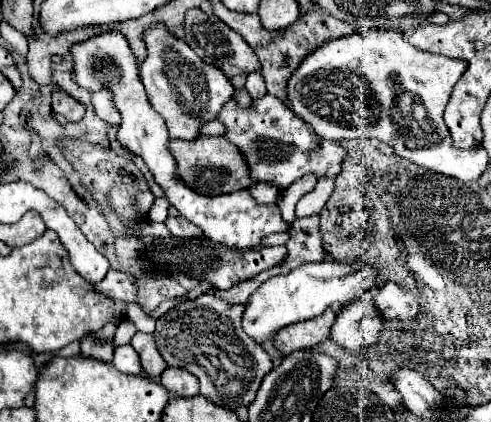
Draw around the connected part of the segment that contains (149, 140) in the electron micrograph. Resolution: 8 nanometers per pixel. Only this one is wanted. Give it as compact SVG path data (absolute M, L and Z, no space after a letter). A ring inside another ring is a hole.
M109 31L99 35L97 39L83 41L79 45L71 47L71 55L75 61L75 81L85 87L87 91L99 91L99 89L111 89L115 95L115 105L121 111L121 125L117 131L117 141L127 147L131 153L139 155L145 165L149 167L155 183L163 189L169 203L191 223L195 223L207 239L213 239L215 243L221 243L225 247L233 247L237 251L249 251L253 247L261 245L261 239L271 233L289 231L289 223L283 221L277 203L263 205L253 199L249 191L235 191L229 195L197 195L193 189L189 189L181 177L177 175L177 161L167 151L169 147L169 135L165 121L157 111L153 111L143 83L139 79L139 65L137 59L131 53L129 43L119 31Z

